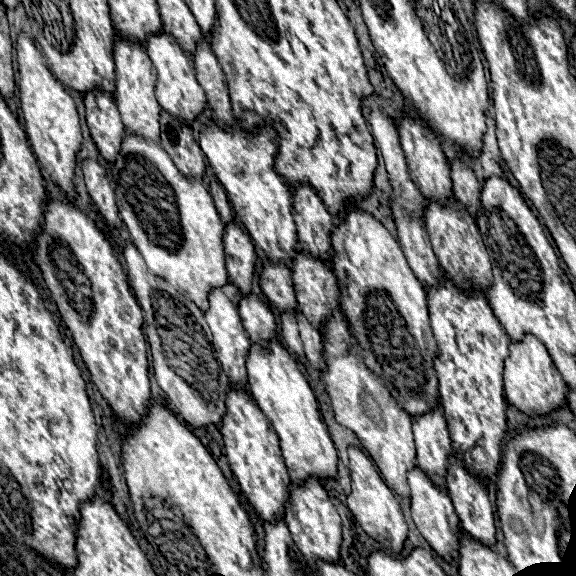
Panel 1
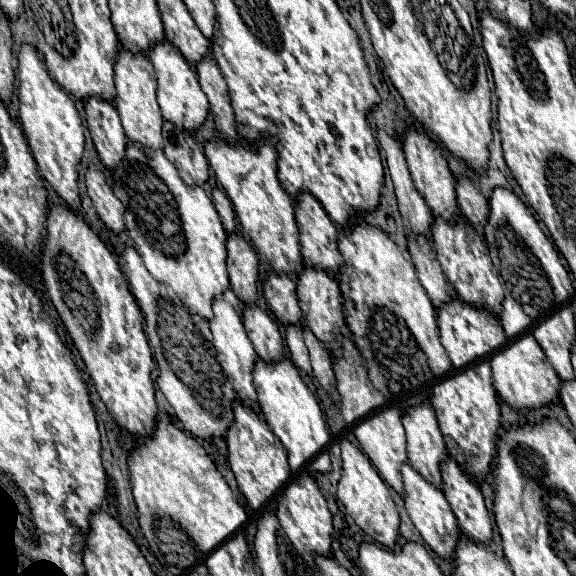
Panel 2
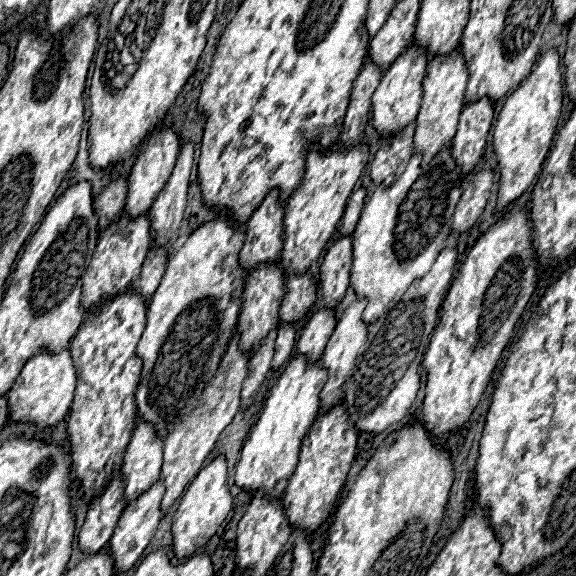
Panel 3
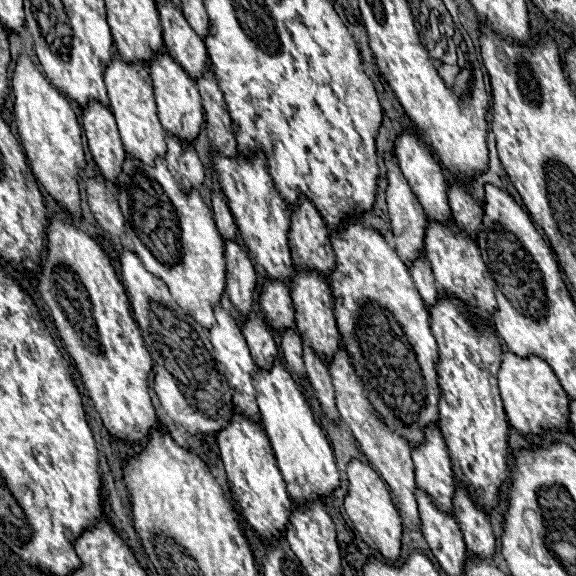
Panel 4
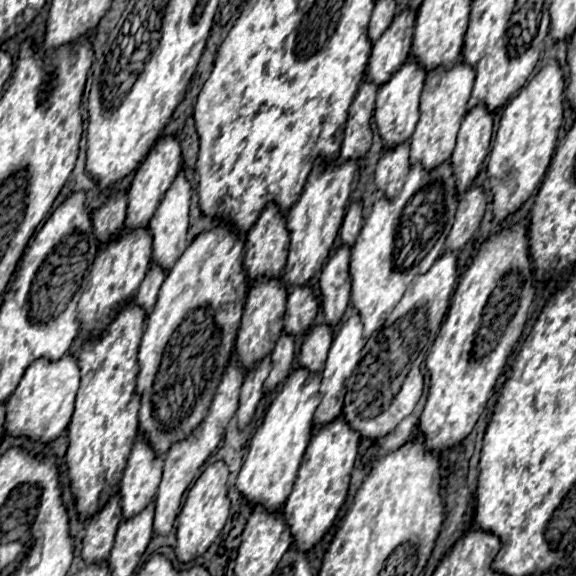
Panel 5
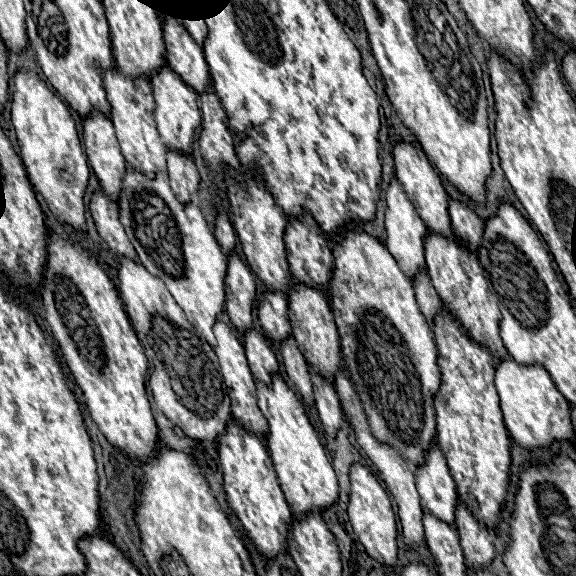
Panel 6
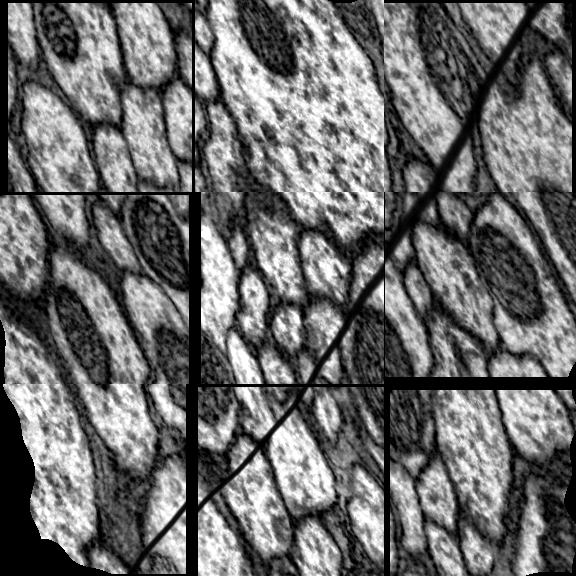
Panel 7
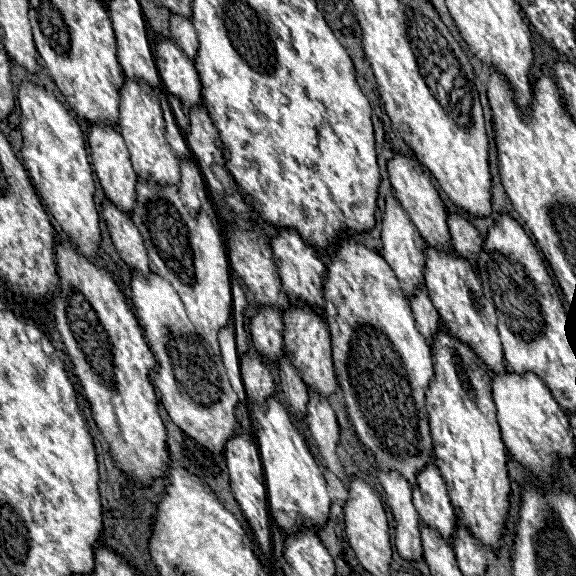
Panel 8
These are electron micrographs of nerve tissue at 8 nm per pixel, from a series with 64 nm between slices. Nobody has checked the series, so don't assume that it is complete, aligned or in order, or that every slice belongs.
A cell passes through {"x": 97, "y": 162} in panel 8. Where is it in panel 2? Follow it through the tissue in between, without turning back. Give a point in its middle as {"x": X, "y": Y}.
{"x": 110, "y": 139}

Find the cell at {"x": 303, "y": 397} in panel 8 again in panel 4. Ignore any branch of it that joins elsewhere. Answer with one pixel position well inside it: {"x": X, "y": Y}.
{"x": 292, "y": 345}

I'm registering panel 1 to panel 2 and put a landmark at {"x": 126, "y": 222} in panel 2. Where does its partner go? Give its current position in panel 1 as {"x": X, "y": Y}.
{"x": 124, "y": 219}

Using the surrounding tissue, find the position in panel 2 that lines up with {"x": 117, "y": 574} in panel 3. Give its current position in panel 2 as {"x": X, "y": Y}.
{"x": 453, "y": 567}

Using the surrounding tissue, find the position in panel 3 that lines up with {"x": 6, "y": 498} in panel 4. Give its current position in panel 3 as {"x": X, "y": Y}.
{"x": 569, "y": 498}

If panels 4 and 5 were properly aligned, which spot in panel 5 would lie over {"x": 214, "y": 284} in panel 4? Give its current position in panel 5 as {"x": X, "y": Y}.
{"x": 361, "y": 284}

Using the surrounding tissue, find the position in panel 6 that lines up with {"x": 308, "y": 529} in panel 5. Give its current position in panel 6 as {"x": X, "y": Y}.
{"x": 267, "y": 529}

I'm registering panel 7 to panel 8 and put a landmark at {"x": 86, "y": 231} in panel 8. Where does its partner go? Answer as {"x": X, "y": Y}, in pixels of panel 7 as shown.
{"x": 78, "y": 238}

